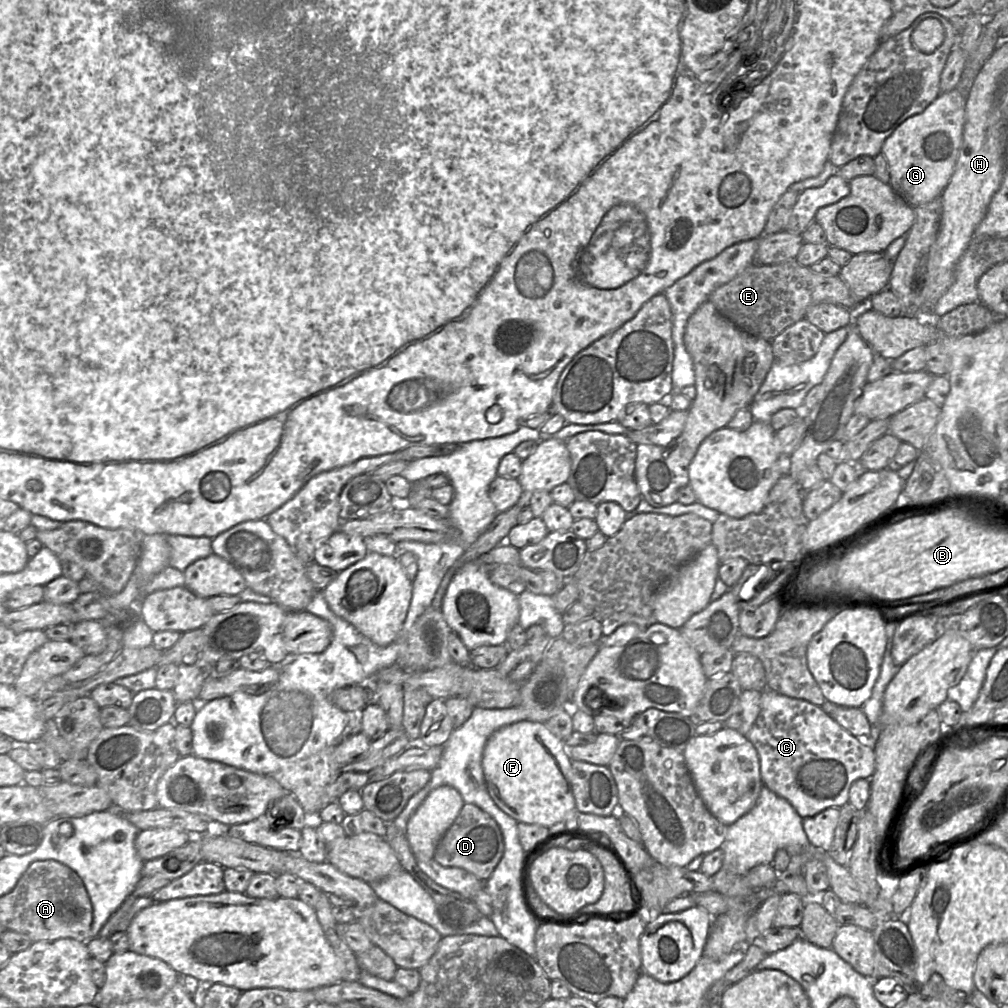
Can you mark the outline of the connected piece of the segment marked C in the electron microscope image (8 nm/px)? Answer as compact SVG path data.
M768 689L762 691L759 715L744 736L757 751L763 785L787 800L801 818L812 817L830 807L842 807L848 802L851 784L859 778L870 779L875 770L873 747L862 744L821 706Z

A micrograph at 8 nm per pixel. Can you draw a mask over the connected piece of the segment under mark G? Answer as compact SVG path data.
M955 88L941 93L923 112L909 117L885 140L881 153L888 164L890 186L912 207L939 198L947 187L955 169L965 124L967 94Z

